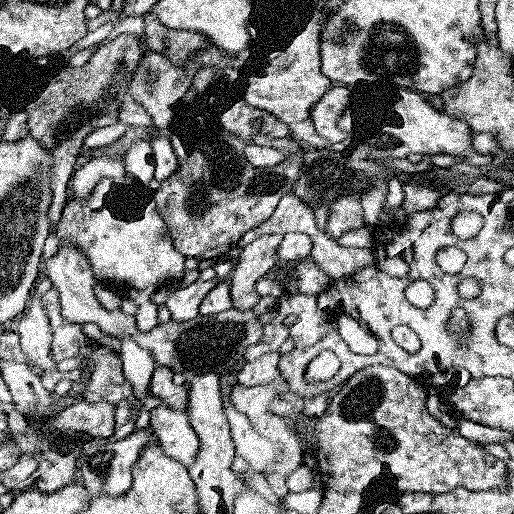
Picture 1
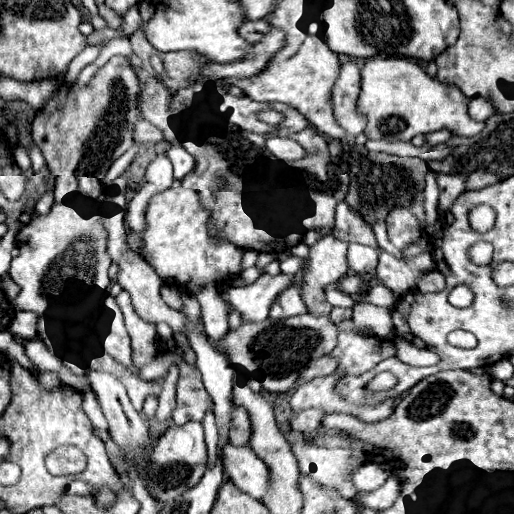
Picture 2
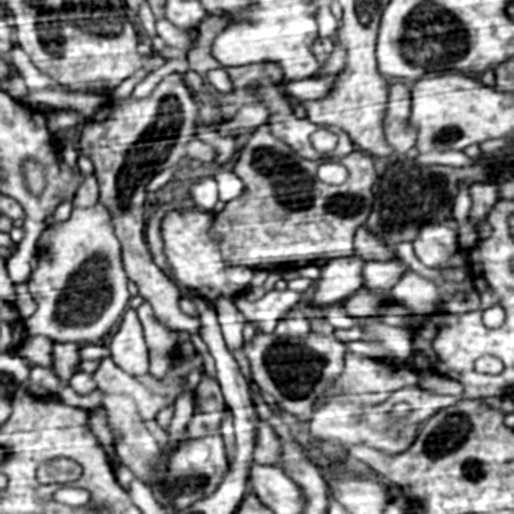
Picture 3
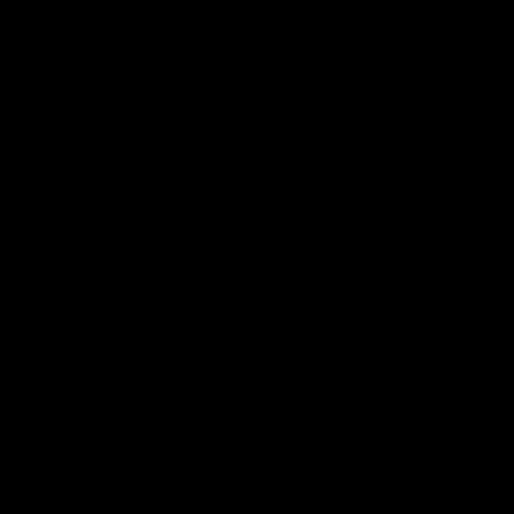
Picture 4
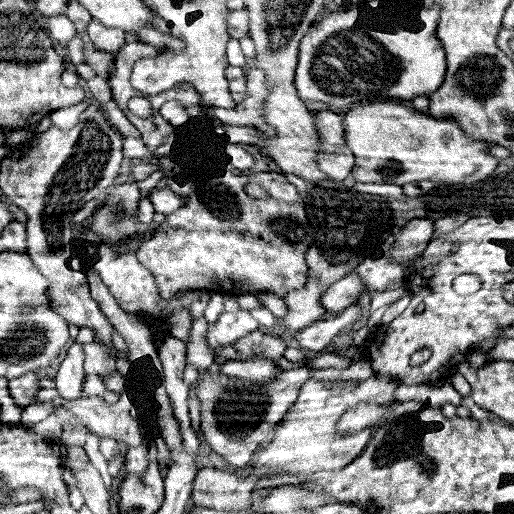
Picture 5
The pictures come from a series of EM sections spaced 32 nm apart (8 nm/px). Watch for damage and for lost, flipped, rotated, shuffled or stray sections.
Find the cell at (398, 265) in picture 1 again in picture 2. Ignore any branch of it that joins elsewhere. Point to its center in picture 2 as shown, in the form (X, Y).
(431, 283)

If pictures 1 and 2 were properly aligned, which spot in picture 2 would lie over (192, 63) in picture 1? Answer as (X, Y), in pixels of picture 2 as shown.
(186, 81)

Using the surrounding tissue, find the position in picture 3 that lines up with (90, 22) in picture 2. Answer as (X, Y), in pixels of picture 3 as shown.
(146, 41)

